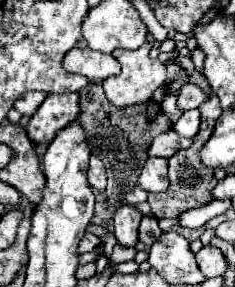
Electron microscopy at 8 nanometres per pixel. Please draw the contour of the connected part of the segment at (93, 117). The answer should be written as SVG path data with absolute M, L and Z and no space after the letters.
M92 83L80 91L80 115L78 121L86 133L86 143L92 147L92 153L104 161L108 185L104 189L106 211L112 215L116 207L122 205L124 195L130 193L140 177L140 169L148 159L148 145L154 137L172 129L168 115L162 111L162 105L156 101L144 101L138 105L116 107L112 105L100 83Z

